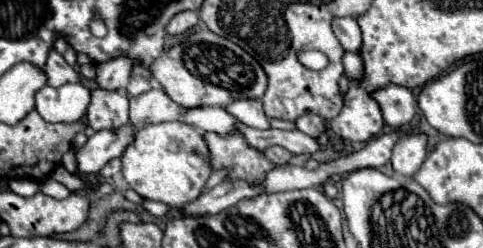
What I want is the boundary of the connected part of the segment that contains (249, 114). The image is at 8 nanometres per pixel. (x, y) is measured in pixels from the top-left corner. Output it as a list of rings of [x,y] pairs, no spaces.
[[[236,99],[236,103],[224,105],[224,109],[248,127],[254,127],[254,129],[268,129],[270,127],[260,99]]]

